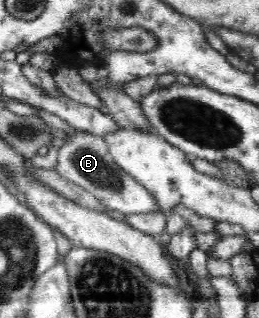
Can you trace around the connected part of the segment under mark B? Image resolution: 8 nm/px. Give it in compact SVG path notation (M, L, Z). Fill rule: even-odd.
M75 129L72 137L71 134L67 134L66 141L58 150L57 155L58 163L55 169L58 173L69 182L74 182L95 195L101 203L107 205L111 210L119 210L125 215L161 211L152 194L113 160L103 137Z

